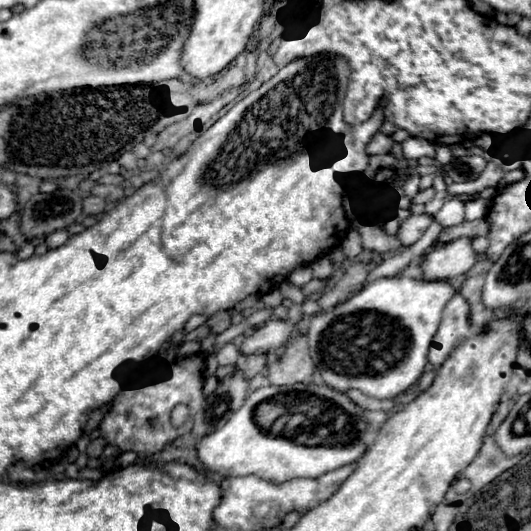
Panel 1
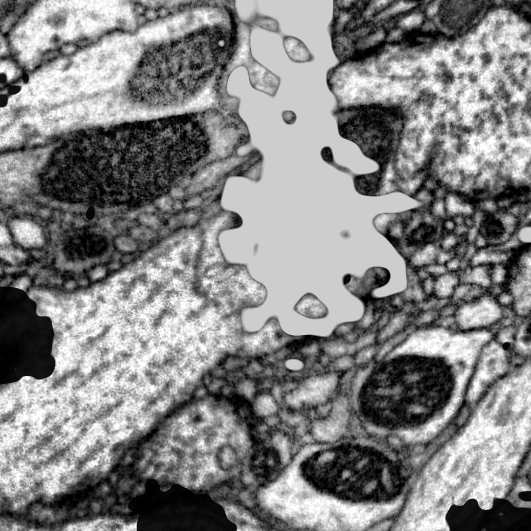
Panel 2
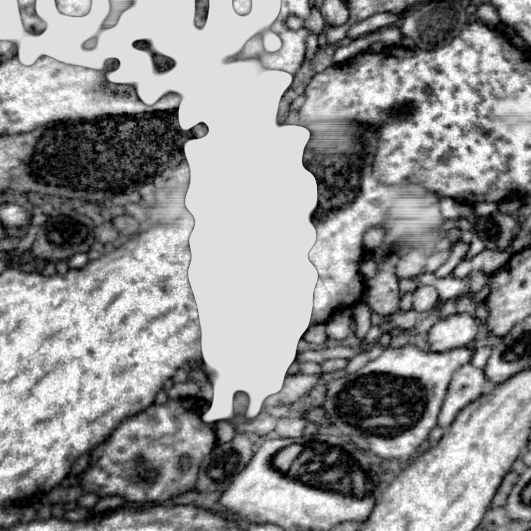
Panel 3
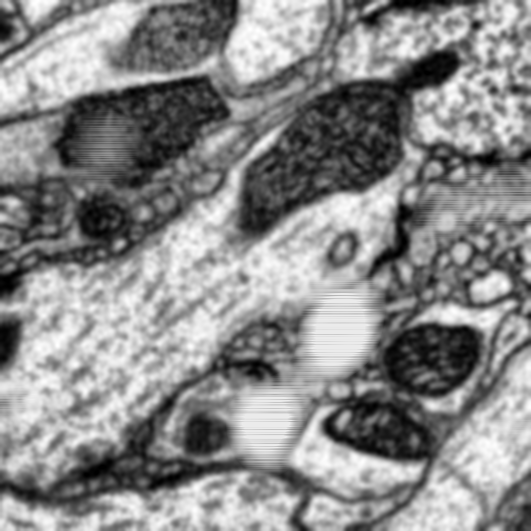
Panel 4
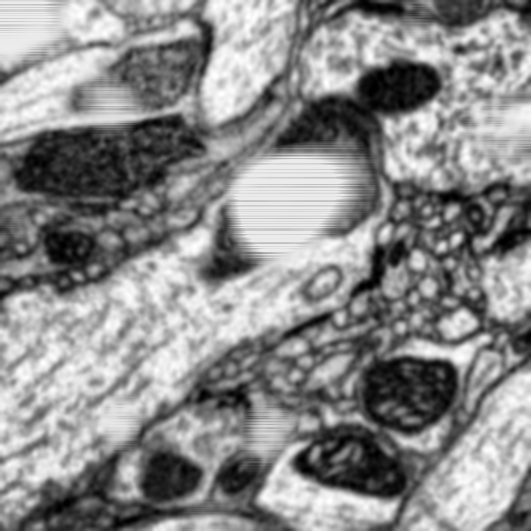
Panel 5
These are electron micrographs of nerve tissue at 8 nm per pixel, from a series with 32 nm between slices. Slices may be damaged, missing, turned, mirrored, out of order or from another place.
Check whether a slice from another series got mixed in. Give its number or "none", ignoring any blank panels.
none

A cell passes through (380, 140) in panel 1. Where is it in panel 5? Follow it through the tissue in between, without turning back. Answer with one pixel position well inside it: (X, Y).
(402, 211)

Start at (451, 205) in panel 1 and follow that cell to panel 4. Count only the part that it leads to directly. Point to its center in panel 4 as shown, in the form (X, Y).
(483, 243)

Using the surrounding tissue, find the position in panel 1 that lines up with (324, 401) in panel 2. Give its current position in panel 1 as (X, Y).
(284, 345)

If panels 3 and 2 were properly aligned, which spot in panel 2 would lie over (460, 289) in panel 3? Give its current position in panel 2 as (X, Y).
(475, 278)

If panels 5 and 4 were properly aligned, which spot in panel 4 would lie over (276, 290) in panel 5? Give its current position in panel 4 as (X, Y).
(294, 260)

